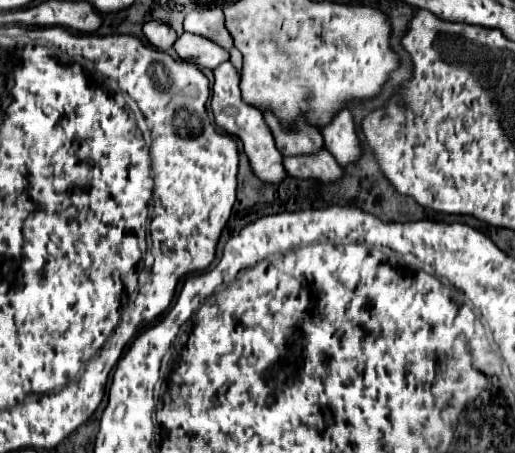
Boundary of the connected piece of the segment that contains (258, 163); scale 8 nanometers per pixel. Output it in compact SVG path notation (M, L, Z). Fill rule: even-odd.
M223 62L217 70L215 70L215 84L213 84L213 96L211 96L211 108L215 114L215 122L219 128L223 128L225 132L237 136L243 142L245 154L249 156L251 168L253 172L265 180L265 182L281 182L287 172L283 168L283 154L277 150L273 134L269 130L269 126L265 124L261 112L257 108L253 108L251 104L245 104L241 90L239 90L239 76L237 70L233 68L231 62Z

